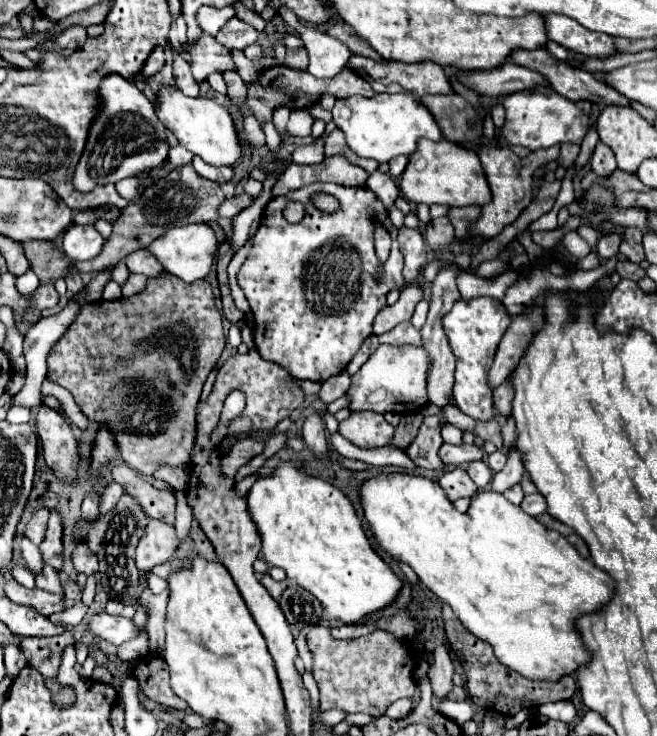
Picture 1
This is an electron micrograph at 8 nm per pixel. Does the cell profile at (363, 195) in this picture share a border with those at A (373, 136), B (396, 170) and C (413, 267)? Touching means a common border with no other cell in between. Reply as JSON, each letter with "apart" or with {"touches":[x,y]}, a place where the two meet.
{"A":"apart","B":"apart","C":{"touches":[402,255]}}

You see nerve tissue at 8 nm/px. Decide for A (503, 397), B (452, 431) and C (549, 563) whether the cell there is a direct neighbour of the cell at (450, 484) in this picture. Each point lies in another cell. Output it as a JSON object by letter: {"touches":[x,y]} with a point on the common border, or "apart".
{"A":"apart","B":"apart","C":{"touches":[444,493]}}

